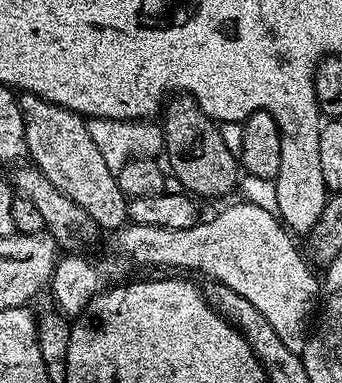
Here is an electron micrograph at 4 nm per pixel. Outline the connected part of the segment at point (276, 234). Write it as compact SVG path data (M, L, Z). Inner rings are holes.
M237 202L214 217L181 230L129 223L115 233L118 254L112 256L63 255L50 281L56 306L67 317L81 315L93 297L121 283L132 266L194 270L241 294L266 318L288 350L302 354L320 302L318 280L296 248L293 235L275 213L254 203Z

